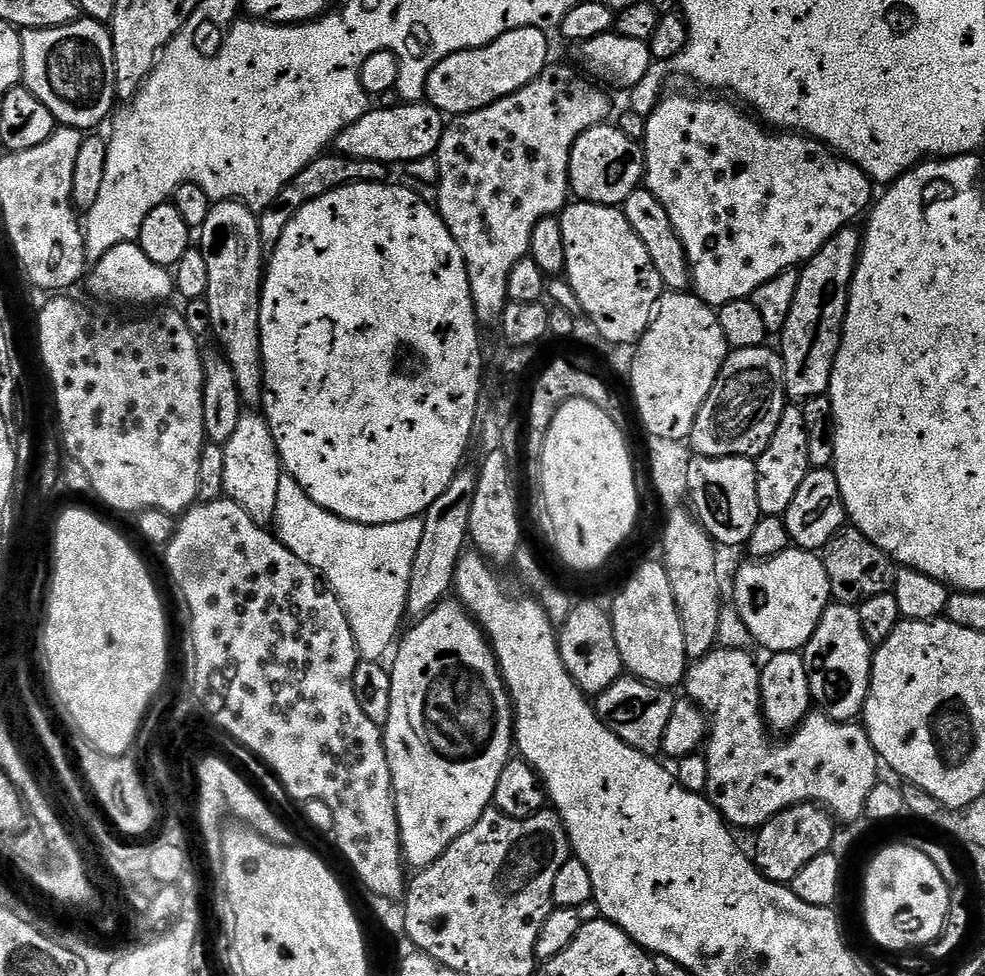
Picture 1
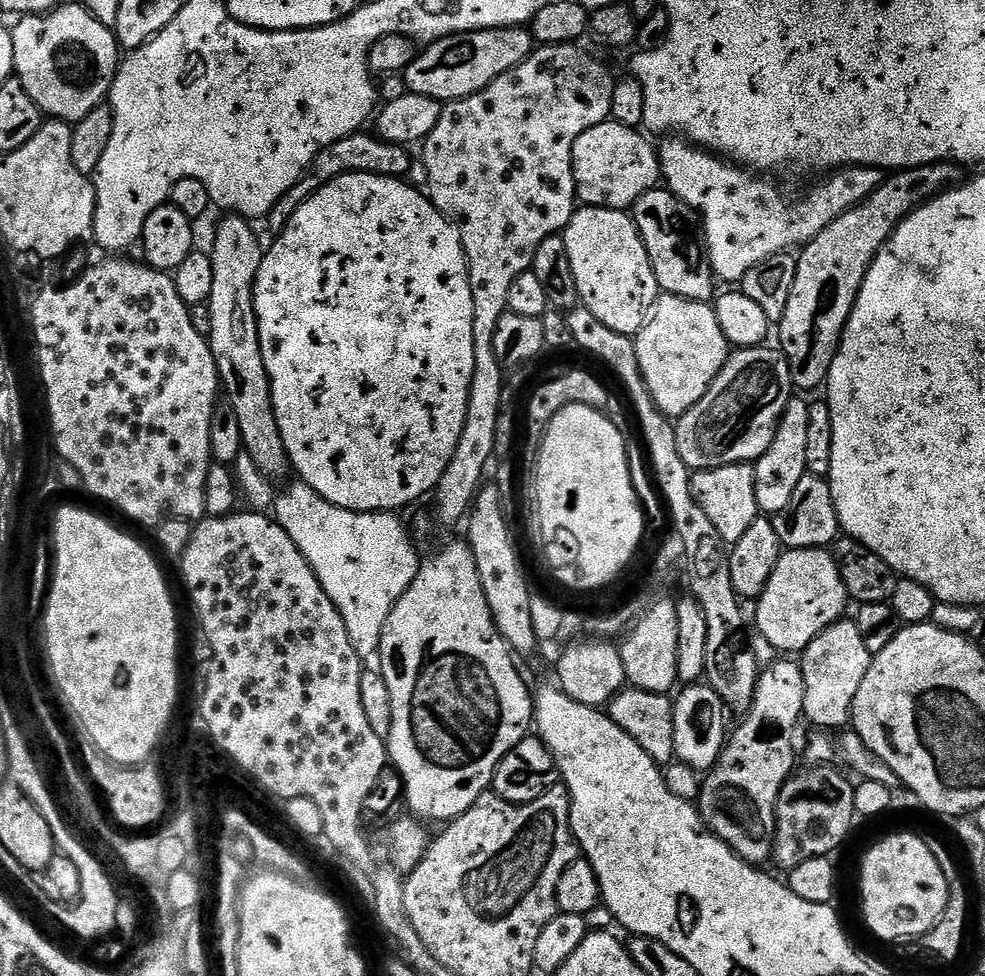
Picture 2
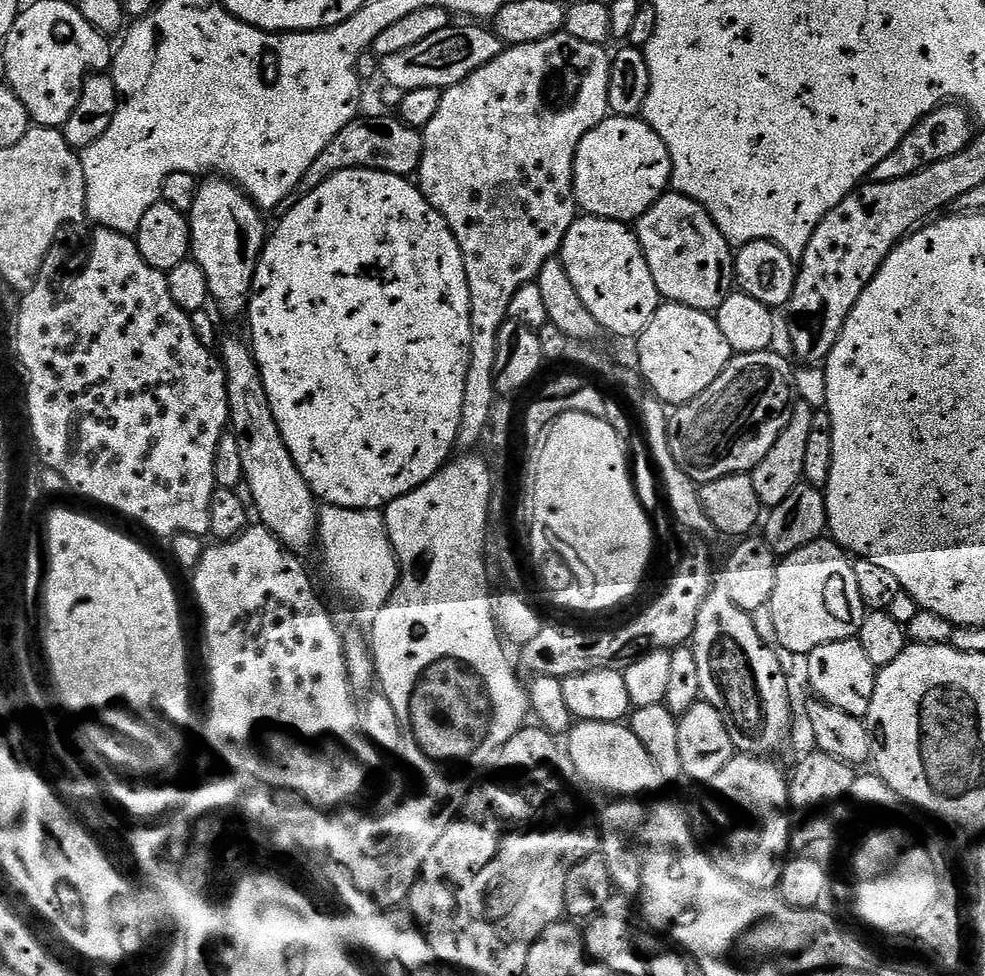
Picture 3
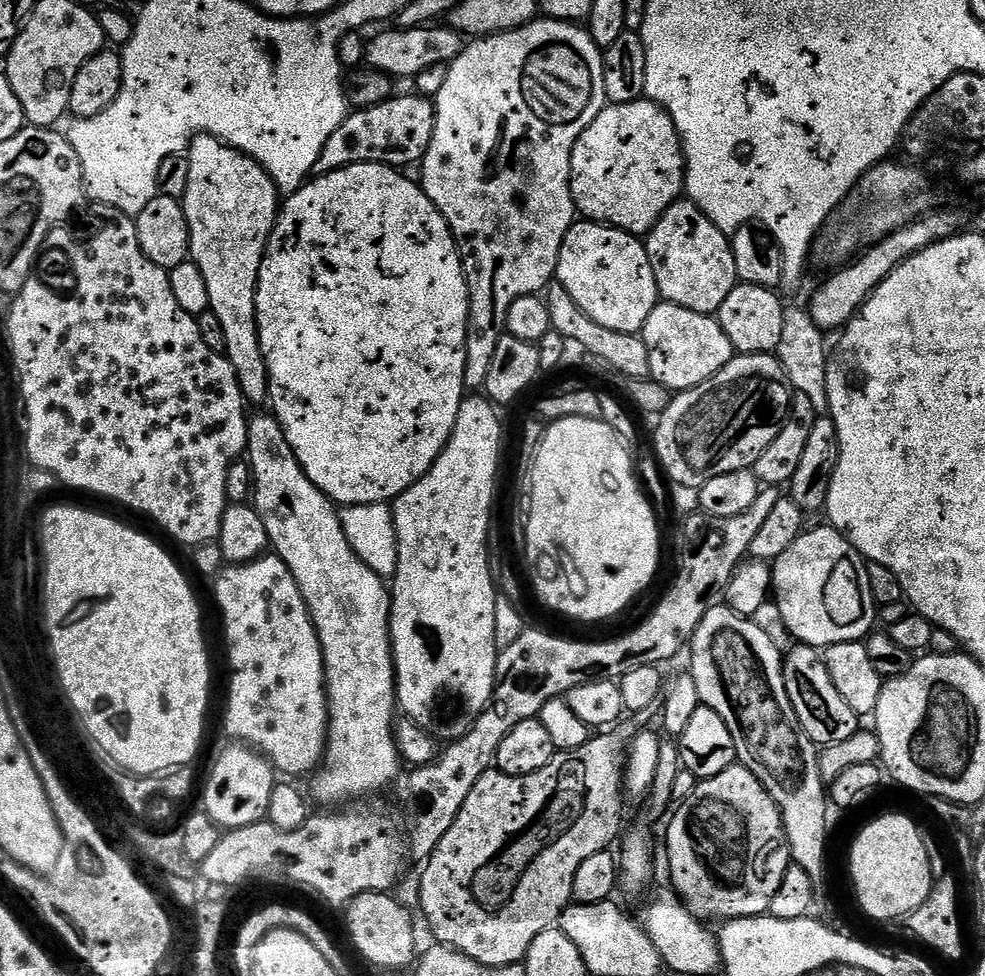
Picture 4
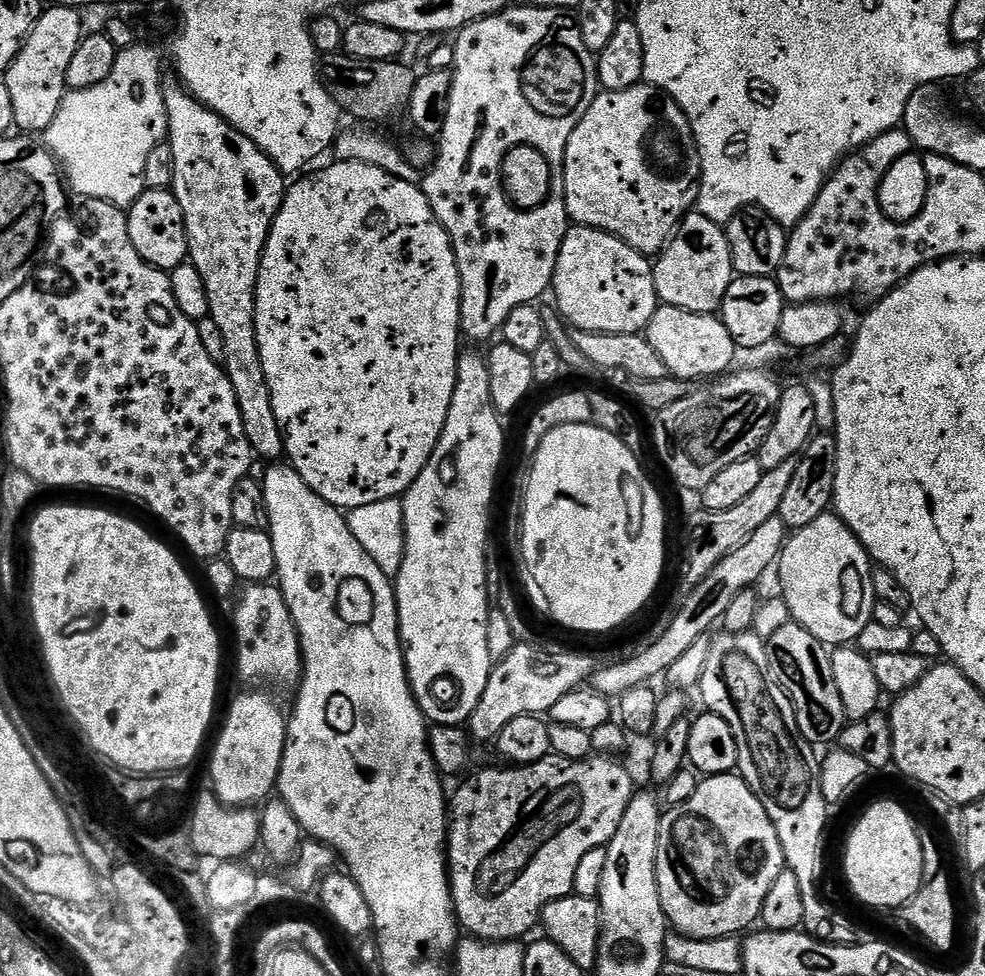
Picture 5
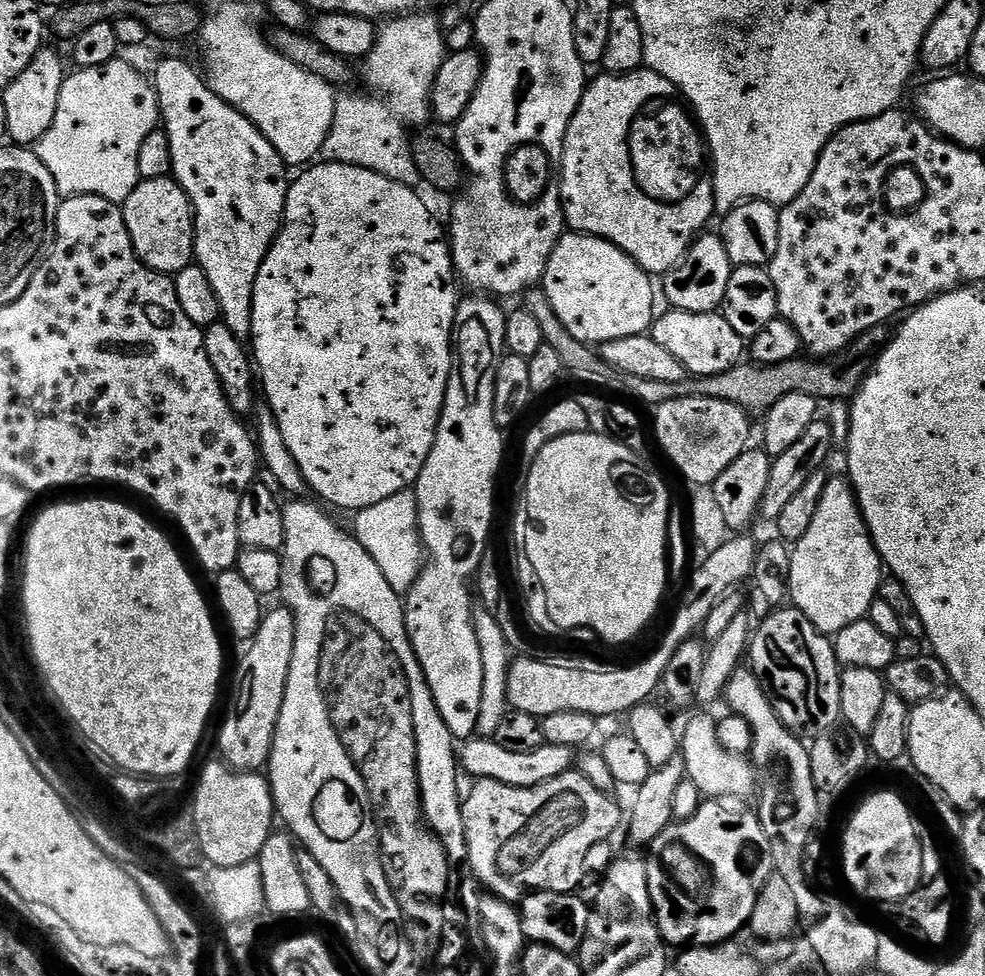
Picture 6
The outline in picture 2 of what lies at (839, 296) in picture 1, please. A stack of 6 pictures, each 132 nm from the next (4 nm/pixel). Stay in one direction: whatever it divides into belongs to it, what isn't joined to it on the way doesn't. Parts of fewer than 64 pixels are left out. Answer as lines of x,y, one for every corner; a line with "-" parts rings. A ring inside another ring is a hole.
952,162
893,171
861,204
846,210
842,218
834,218
822,234
799,249
790,302
786,302
786,310
778,322
778,348
790,366
793,389
808,394
811,388
819,384
821,387
827,381
840,339
844,337
844,327
872,259
914,209
948,191
961,179
959,171
961,169

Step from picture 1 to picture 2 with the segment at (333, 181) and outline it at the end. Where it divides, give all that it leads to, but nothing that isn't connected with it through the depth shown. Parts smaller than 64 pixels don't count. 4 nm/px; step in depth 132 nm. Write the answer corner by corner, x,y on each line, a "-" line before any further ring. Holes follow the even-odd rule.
361,130
352,136
342,138
330,146
323,148
312,160
312,166
305,172
304,177
295,184
267,214
266,223
273,228
273,233
280,233
292,215
306,202
323,184
329,184
334,178
344,176
347,172
365,172
375,176
394,176
397,178
407,177
407,172
412,168
412,160
408,157
409,149
402,144
391,144
388,140
381,140
375,134
369,134

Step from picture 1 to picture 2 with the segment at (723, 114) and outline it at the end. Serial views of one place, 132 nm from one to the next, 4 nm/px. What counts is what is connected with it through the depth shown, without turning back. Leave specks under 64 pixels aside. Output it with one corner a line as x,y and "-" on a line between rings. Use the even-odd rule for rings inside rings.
668,138
664,145
659,145
660,175
669,192
674,193
686,206
690,206
700,217
702,225
702,240
706,245
706,255
712,266
713,277
717,281
736,280
743,281
744,276
758,262
764,262
779,252
799,249
809,244
834,218
842,218
846,210
858,206
868,195
875,190
883,180
885,173
878,168
857,168
845,166
833,171
825,180
820,180
809,192
801,196
792,196
787,200
774,185
771,179
756,178
752,180
753,173
721,158
711,151
705,150
683,138

